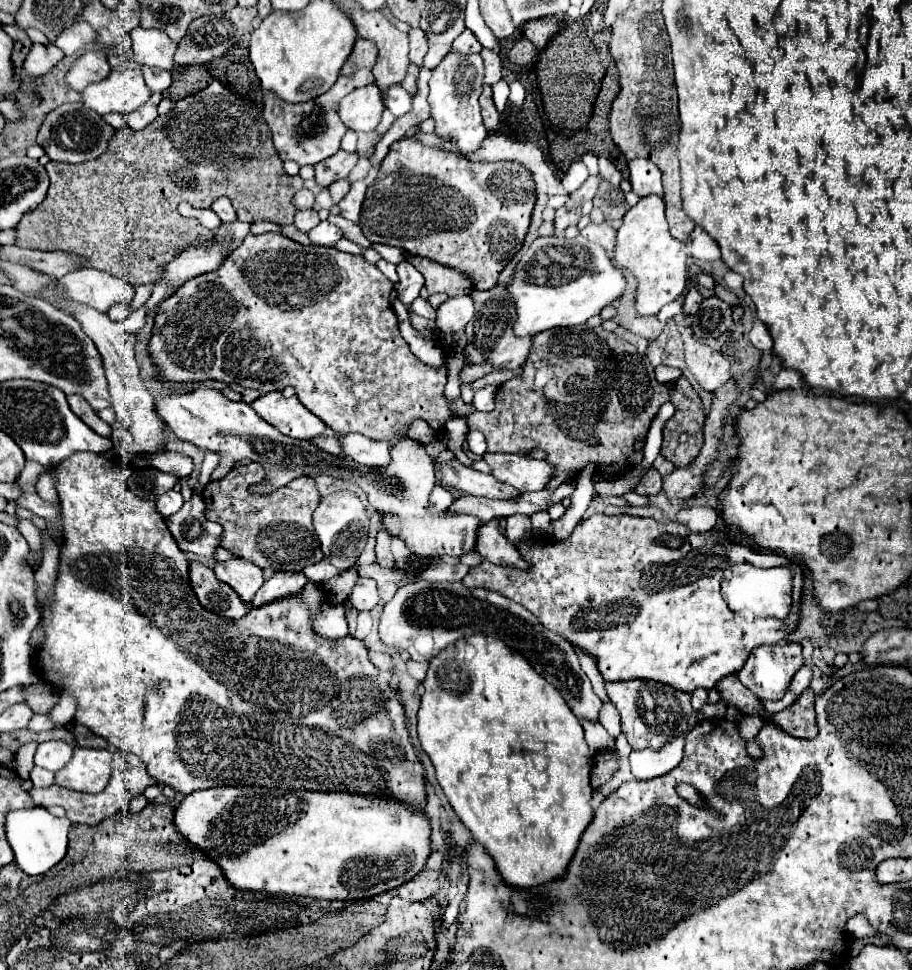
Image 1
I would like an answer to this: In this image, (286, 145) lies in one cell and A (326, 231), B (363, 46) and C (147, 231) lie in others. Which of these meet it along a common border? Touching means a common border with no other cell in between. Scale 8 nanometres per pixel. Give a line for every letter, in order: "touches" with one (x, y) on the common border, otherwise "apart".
A: apart
B: touches (356, 71)
C: touches (271, 134)

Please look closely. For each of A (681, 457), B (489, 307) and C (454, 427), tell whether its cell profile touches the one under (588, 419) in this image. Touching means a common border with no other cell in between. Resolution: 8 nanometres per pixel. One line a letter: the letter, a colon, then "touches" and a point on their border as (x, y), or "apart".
A: touches (672, 391)
B: touches (529, 351)
C: touches (467, 424)

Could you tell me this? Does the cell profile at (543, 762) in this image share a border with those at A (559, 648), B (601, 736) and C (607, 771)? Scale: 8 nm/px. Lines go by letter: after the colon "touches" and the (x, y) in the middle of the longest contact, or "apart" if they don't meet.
A: touches (524, 658)
B: touches (584, 737)
C: touches (590, 773)

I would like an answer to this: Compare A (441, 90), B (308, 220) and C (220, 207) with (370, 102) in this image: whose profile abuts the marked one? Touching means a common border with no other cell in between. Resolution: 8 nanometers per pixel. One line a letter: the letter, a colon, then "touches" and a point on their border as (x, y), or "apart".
A: apart
B: apart
C: apart

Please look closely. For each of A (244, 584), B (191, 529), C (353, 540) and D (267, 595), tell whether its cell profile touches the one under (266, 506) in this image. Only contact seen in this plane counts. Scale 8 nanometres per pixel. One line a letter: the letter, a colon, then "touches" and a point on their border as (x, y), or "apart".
A: touches (250, 562)
B: touches (211, 520)
C: touches (314, 529)
D: touches (288, 571)

